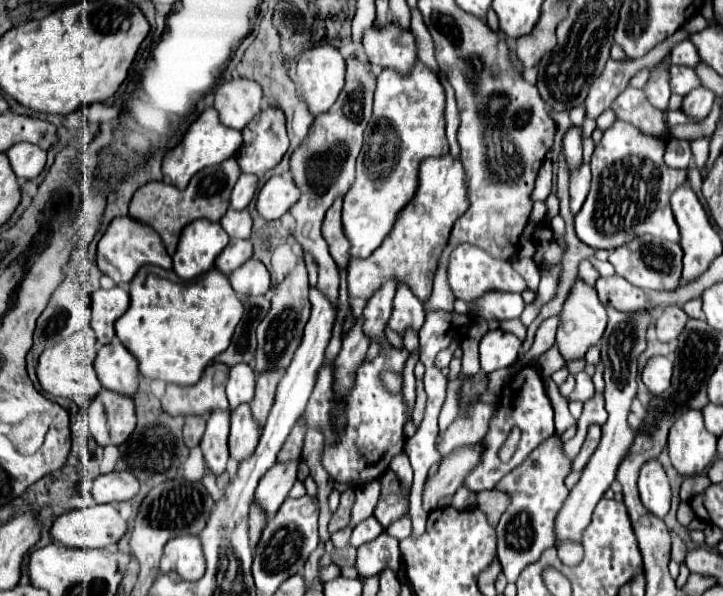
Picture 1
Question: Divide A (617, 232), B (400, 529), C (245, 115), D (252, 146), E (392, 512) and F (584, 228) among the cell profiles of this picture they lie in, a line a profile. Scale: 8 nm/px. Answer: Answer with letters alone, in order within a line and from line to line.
A F
B
C
D
E

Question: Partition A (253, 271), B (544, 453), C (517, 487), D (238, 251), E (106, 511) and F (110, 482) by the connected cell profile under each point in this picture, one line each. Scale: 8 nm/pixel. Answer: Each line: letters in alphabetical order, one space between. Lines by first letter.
A
B C
D
E
F

